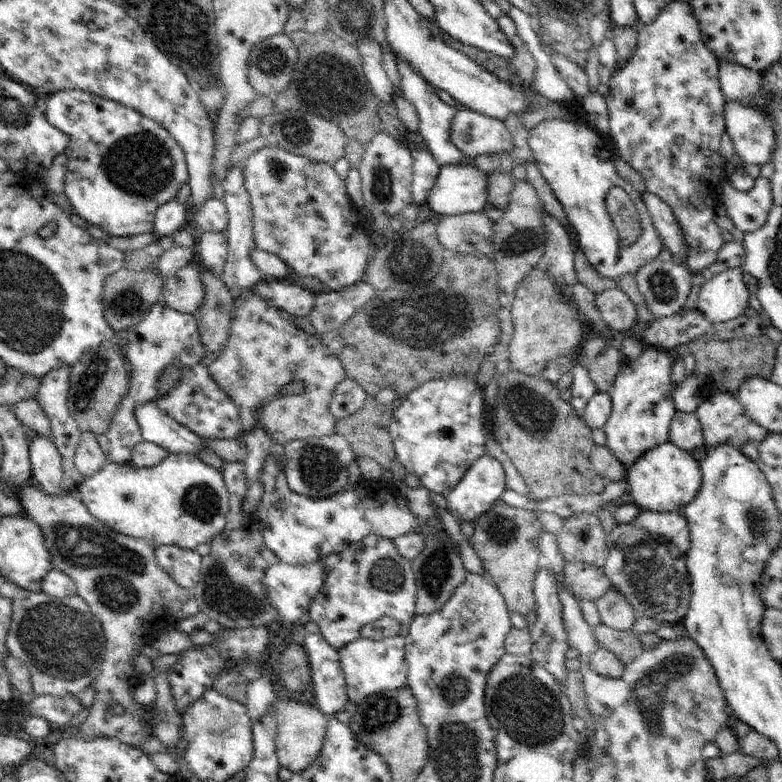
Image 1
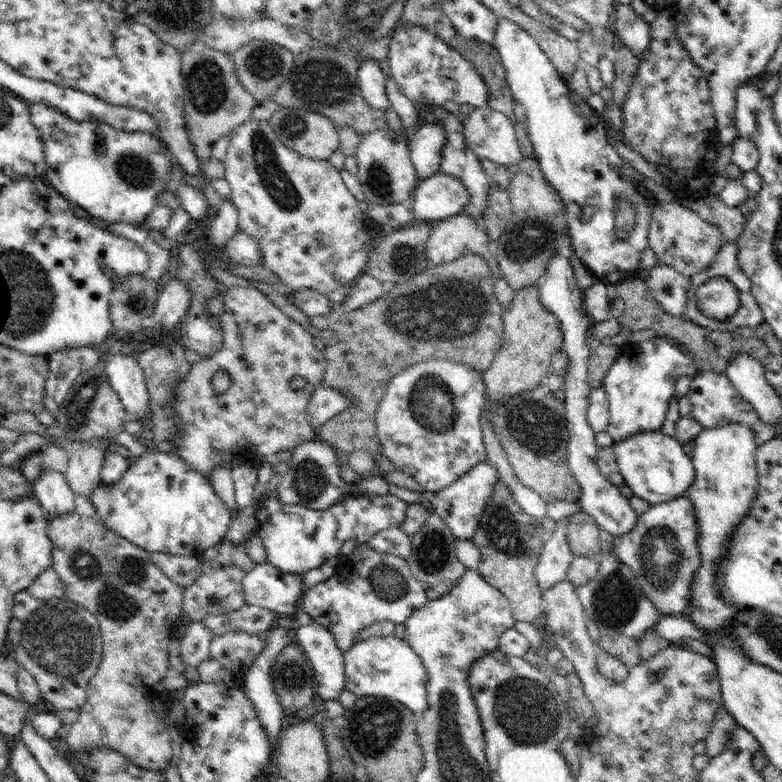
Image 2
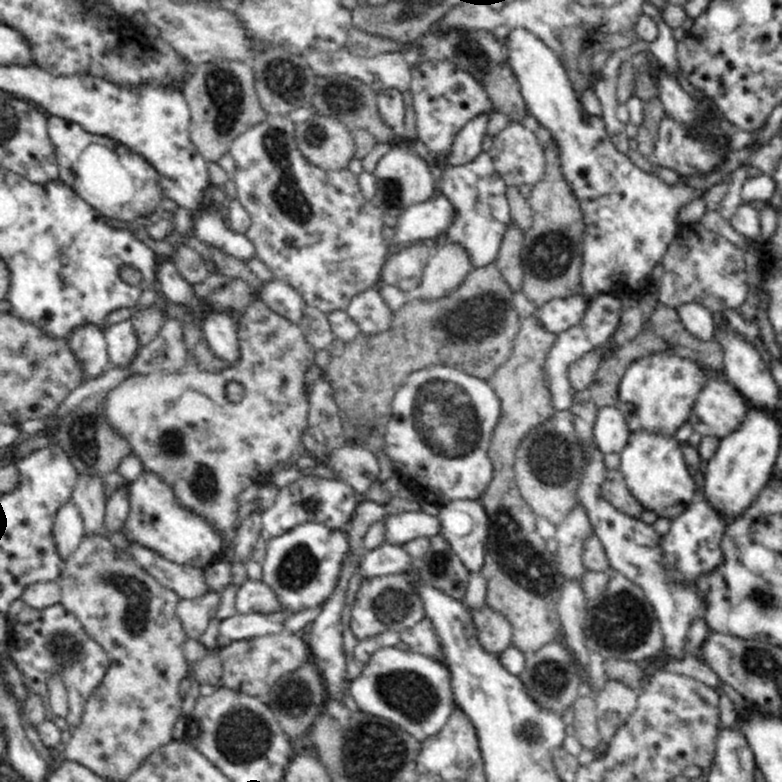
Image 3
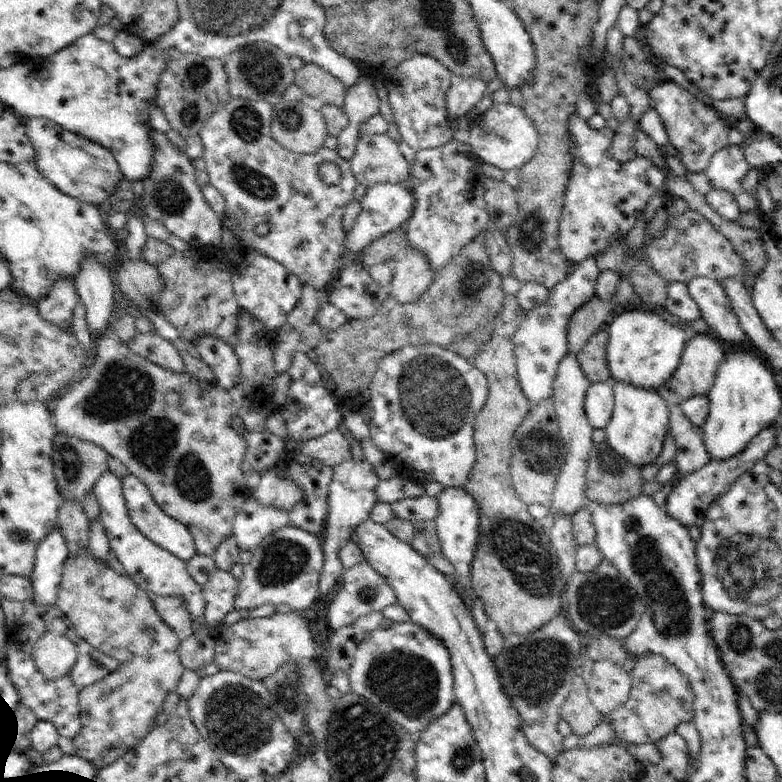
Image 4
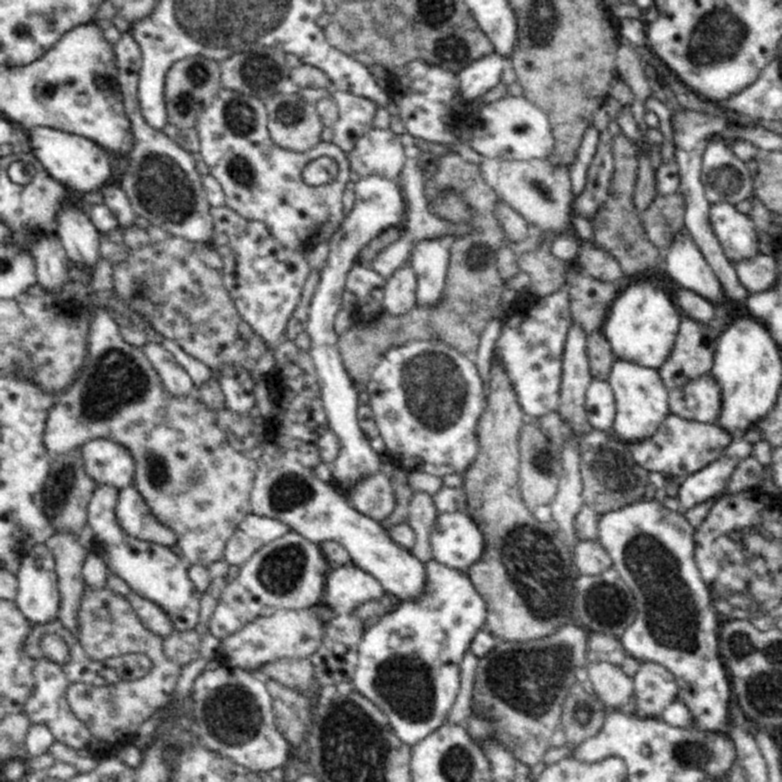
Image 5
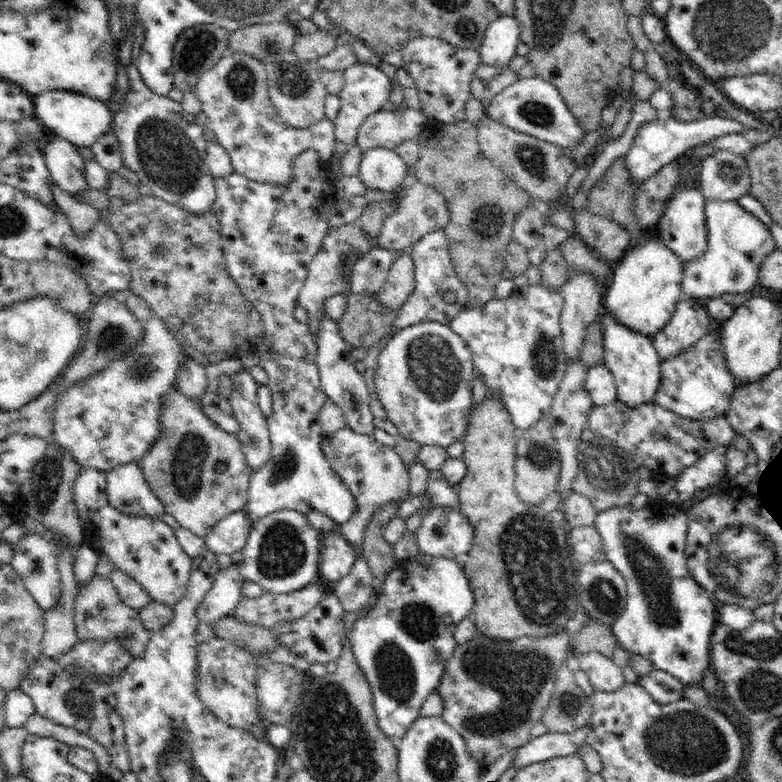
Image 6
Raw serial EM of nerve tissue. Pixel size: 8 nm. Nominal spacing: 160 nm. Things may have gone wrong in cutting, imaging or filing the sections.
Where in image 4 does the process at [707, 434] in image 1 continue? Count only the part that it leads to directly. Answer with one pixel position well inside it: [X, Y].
[703, 355]

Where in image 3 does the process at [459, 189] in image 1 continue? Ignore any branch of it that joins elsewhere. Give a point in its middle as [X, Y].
[427, 222]

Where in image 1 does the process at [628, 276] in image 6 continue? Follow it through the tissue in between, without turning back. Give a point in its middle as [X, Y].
[642, 403]

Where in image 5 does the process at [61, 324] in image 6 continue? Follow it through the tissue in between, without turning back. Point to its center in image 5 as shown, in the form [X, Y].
[11, 413]

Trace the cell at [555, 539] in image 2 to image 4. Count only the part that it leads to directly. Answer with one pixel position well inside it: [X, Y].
[571, 386]

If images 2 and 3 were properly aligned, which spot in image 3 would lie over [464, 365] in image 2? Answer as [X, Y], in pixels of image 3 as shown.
[479, 383]

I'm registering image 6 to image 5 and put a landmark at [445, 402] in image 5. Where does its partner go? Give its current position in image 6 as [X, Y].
[444, 383]

